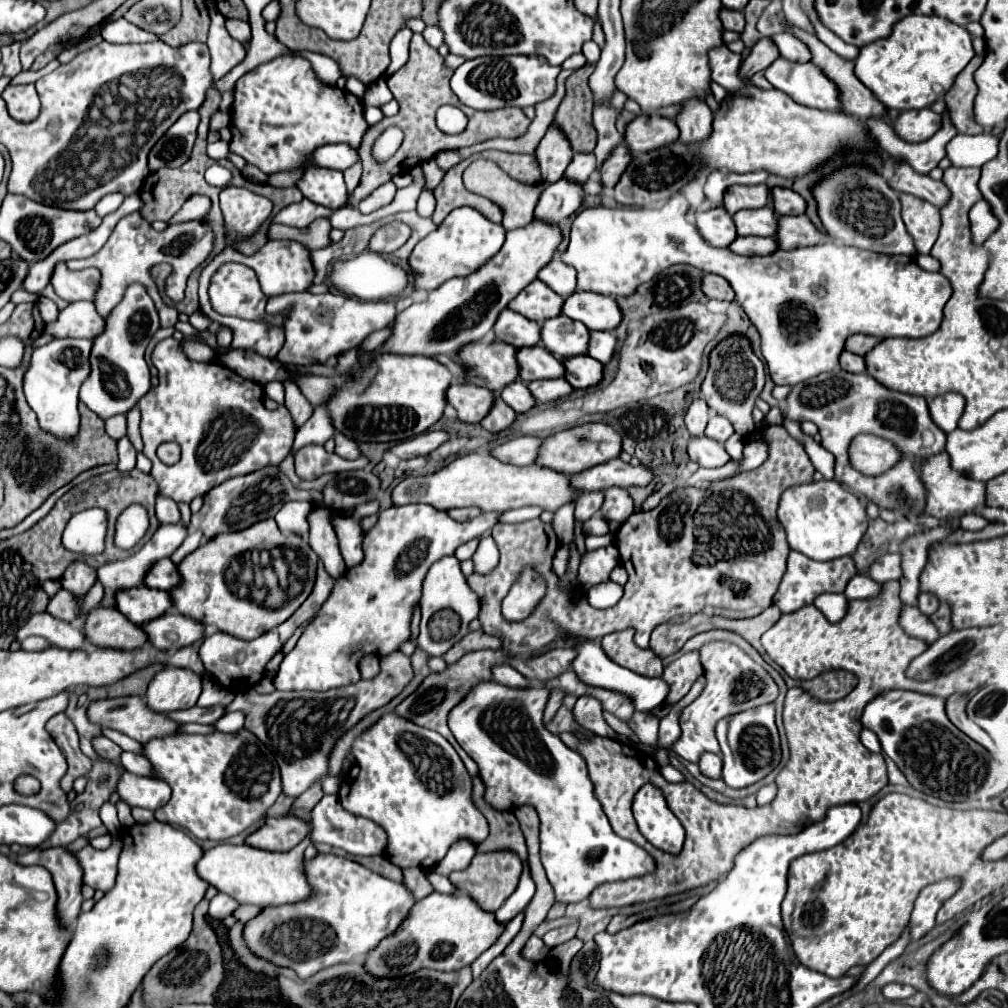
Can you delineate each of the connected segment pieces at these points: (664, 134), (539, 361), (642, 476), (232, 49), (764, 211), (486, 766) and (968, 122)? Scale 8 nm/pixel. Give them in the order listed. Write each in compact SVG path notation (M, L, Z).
M637 115L625 133L625 143L631 153L649 153L673 145L679 139L679 127L673 119L663 115Z
M535 345L533 349L519 349L517 361L521 361L521 379L561 379L565 377L565 365L553 353Z
M617 459L577 473L573 487L581 491L605 491L609 487L621 487L621 489L647 487L653 481L655 481L655 473L651 467L645 465L631 467L629 463Z
M209 5L209 11L211 11L211 31L207 45L211 51L211 75L213 81L219 81L245 59L247 49L229 35L225 27L225 17L215 9L215 5Z
M771 205L761 209L745 209L733 215L737 225L737 235L759 235L773 237L779 229L779 215Z
M491 681L491 683L483 683L483 685L477 685L477 689L473 689L473 693L469 693L465 697L465 701L461 701L461 705L457 705L451 713L449 713L449 729L453 733L453 737L457 739L457 743L465 749L465 753L479 765L479 775L483 775L483 783L485 783L485 799L495 807L495 809L503 809L503 811L509 811L509 805L533 805L539 813L539 819L541 819L541 861L543 861L543 867L547 871L547 879L549 883L553 885L555 889L555 899L559 903L575 903L585 898L588 898L590 893L599 885L605 882L613 882L618 880L626 880L633 877L643 876L651 873L655 870L655 859L641 847L637 847L635 843L627 841L627 839L621 839L613 833L599 801L593 797L593 785L587 777L587 769L585 769L585 763L583 759L579 757L579 753L567 749L561 739L553 733L549 733L545 727L543 727L543 711L545 711L545 705L547 705L547 699L549 699L549 693L545 687L529 687L529 689L509 689L509 687L503 687L499 685L497 681Z
M977 53L977 57L965 67L965 71L959 73L957 81L953 83L953 89L945 93L949 119L959 133L967 133L967 135L983 133L981 125L975 121L975 115L973 115L973 99L977 95L973 73L979 69L983 61L985 61L985 53Z

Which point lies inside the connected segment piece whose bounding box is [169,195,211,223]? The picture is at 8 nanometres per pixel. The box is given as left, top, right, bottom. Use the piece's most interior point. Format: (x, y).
(196, 206)

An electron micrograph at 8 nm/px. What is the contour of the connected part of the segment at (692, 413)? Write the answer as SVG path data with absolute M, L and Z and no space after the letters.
M703 399L693 401L685 417L685 425L689 425L691 437L701 437L705 433L707 421L709 421L709 407L705 405L705 401Z

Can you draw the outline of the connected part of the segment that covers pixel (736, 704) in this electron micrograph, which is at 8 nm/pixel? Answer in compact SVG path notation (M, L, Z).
M715 641L705 645L701 649L701 663L705 669L707 687L689 707L681 711L681 717L679 717L681 737L673 743L673 751L679 757L693 763L697 763L699 755L705 751L719 753L719 743L715 739L715 725L719 719L753 709L763 703L771 703L777 699L777 693L779 693L773 677L761 665L757 665L743 649L739 649L733 643Z

